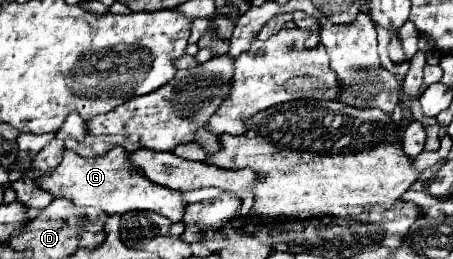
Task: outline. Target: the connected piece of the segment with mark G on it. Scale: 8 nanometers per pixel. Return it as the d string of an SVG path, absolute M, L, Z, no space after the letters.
M114 147L102 157L82 157L66 149L60 165L36 177L34 183L40 191L48 191L54 199L68 199L78 207L100 207L106 211L106 215L124 215L128 211L148 209L176 223L180 221L186 205L178 191L154 185L148 179L140 177L140 173L132 173L132 169L128 169L128 153L122 147Z

